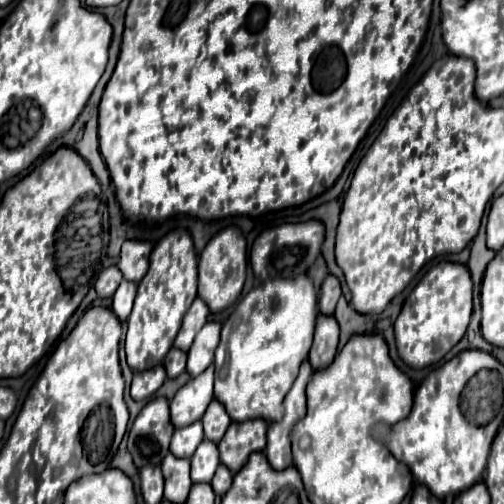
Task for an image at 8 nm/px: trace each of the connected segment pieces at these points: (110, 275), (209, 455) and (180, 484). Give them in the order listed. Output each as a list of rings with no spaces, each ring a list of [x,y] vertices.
[[[116,265],[106,267],[106,269],[100,271],[100,275],[98,275],[96,283],[94,283],[94,289],[96,289],[96,293],[100,297],[110,297],[110,295],[114,295],[114,291],[118,289],[118,283],[122,279],[124,277],[122,277],[122,273],[120,273],[120,269]]]
[[[204,439],[198,445],[198,449],[196,449],[196,453],[192,455],[190,461],[192,461],[192,479],[194,479],[194,483],[210,483],[210,479],[214,477],[216,467],[220,465],[216,443]]]
[[[168,453],[162,461],[162,473],[164,473],[164,499],[172,503],[184,503],[192,487],[190,461]]]

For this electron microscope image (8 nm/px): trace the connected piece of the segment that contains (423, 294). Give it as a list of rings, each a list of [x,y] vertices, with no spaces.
[[[440,261],[422,277],[422,281],[406,297],[402,311],[394,323],[400,359],[414,369],[438,363],[462,339],[470,315],[472,315],[472,279],[466,265]]]

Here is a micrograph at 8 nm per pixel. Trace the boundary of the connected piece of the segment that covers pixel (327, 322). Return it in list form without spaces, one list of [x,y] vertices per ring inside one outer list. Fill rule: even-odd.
[[[318,315],[314,329],[314,343],[308,355],[312,369],[322,369],[332,363],[338,349],[338,323],[332,315]]]

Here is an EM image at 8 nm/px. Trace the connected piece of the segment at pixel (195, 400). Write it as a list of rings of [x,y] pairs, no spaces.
[[[210,365],[198,377],[192,377],[184,387],[180,387],[170,401],[170,415],[174,427],[186,427],[194,419],[202,419],[208,403],[214,399],[214,365]]]

